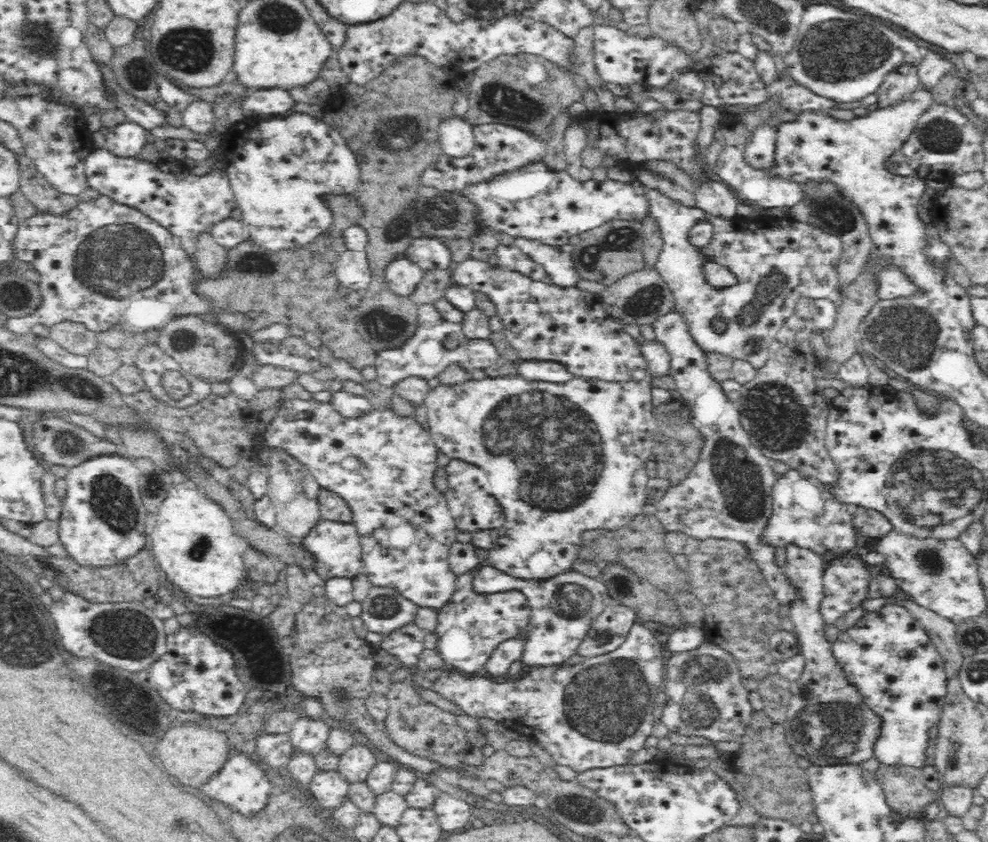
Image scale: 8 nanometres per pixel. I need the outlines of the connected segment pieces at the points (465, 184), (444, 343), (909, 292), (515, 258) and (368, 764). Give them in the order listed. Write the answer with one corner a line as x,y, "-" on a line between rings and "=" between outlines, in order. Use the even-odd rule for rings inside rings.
488,123
481,125
473,125
473,135
476,144
472,152
464,158
450,158
443,154
442,158
438,158
437,162
430,168
424,170
422,174
423,187
434,187
447,192
462,192
469,187
488,182
500,174
512,172
512,170
520,170
528,164
538,164
543,162
546,156
546,138
526,131
526,129
518,128
500,123
=
434,303
419,305
418,328
414,336
402,348
384,350
377,354
375,368
378,368
378,382
395,387
398,381
408,376
418,376
426,380
438,378
448,366
462,364
469,360
468,341
469,338
462,330
462,323
448,322
438,312
=
886,268
882,274
878,274
878,295
882,299
912,298
918,292
920,287
900,268
=
497,244
495,253
496,258
498,258
497,265
504,270
523,274
534,282
548,282
550,284
546,269
538,261
522,252
518,246
500,246
=
357,743
340,755
337,770
351,783
366,782
372,768
376,766
376,762
378,760
376,760
372,748

